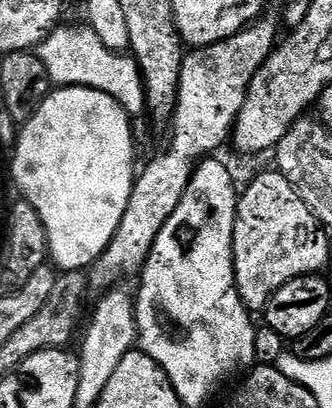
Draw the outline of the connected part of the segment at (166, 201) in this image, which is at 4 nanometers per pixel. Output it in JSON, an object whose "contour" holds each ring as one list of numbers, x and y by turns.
{"contour":[[256,20,247,29,238,30,225,40,197,46,184,53,175,110,169,119,171,143,144,170,142,167,138,171,117,232,103,255,90,267,92,287,111,288,118,283,115,282,118,278,138,275,142,271,165,220,169,220,169,216,173,216,173,208,181,204,191,173,202,159,214,155,218,146,226,142,228,145,237,116,247,99,249,84,277,45,274,24,263,21]]}

